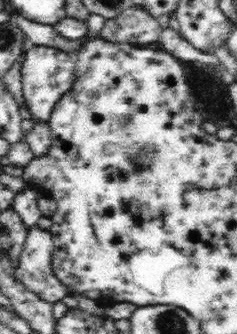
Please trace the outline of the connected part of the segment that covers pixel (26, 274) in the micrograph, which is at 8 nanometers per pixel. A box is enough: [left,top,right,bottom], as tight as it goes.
[16,225,68,303]

